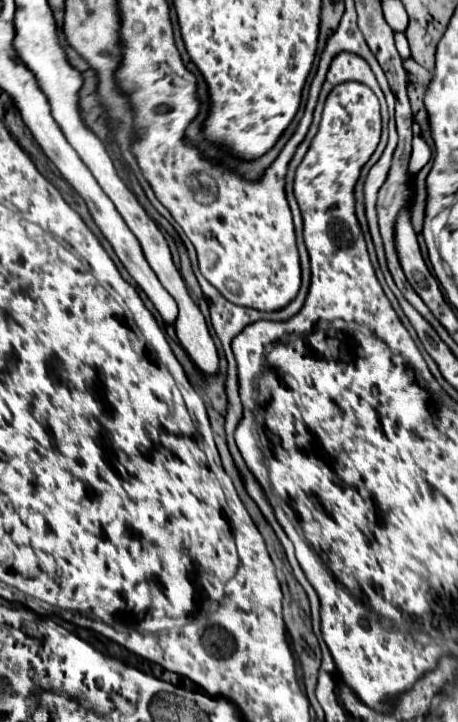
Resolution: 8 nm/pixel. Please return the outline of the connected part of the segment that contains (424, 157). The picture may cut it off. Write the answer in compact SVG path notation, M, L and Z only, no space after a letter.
M414 123L412 125L413 140L412 140L412 155L410 157L409 169L410 177L414 178L418 171L430 161L430 147L426 145L424 139L420 139L420 127L419 124Z

